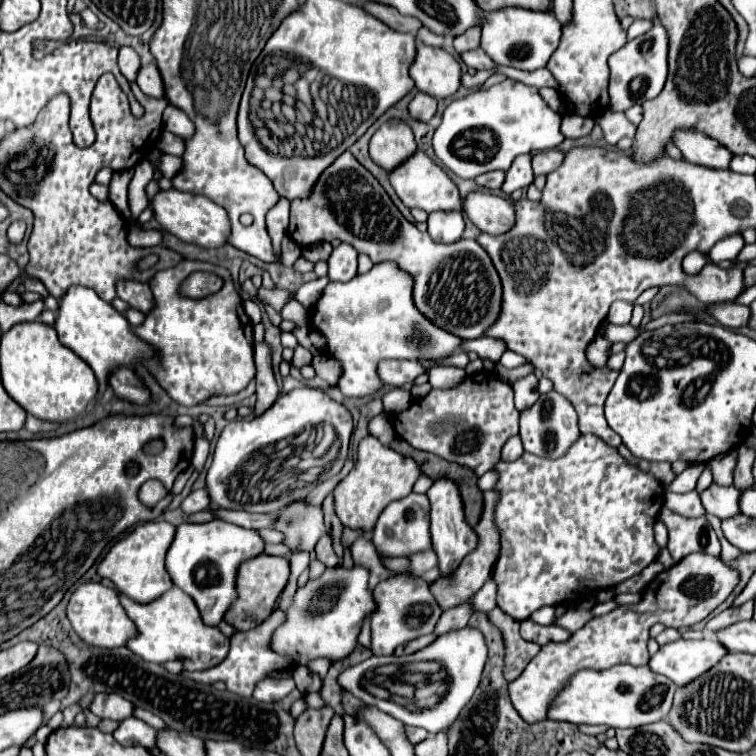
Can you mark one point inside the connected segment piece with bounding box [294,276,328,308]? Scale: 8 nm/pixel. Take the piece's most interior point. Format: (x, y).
(308, 293)

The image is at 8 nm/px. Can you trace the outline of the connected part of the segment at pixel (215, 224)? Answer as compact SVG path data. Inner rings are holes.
M176 188L160 190L156 198L150 202L150 206L160 226L184 242L192 242L204 248L222 248L224 244L228 244L228 232L230 232L228 212L206 196L180 192Z

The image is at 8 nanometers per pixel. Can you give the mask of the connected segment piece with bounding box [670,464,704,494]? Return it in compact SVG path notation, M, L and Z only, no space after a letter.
M694 464L694 466L688 466L682 474L678 474L676 476L676 480L672 482L672 492L688 492L688 490L694 490L696 488L696 482L698 482L698 478L700 478L700 474L702 474L702 470L704 470L704 464Z

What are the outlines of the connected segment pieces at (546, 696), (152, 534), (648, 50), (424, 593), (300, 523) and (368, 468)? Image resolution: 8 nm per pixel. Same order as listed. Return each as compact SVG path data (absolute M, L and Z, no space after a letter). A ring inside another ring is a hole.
M688 554L688 558L682 558L678 564L658 574L642 592L640 602L632 606L618 606L604 616L588 620L582 630L574 632L566 642L548 642L542 646L526 670L508 686L514 708L530 724L546 720L548 702L560 694L560 686L564 686L576 670L606 670L616 664L646 664L650 658L646 650L646 642L650 638L648 630L656 622L662 622L668 628L690 628L722 604L736 584L738 572L728 568L720 558L710 554Z
M160 520L160 522L140 524L126 538L122 538L110 548L110 552L104 556L104 560L98 566L98 574L102 578L110 578L114 586L128 598L140 604L154 602L156 598L160 598L160 594L168 592L174 586L164 566L168 546L172 546L174 536L176 536L176 526L170 522Z
M660 22L654 24L646 34L630 40L620 52L612 54L610 60L610 108L624 112L634 104L642 104L656 98L668 78L668 34Z
M398 572L382 580L374 590L374 602L376 610L372 614L372 652L376 656L388 656L394 652L396 646L430 634L442 614L434 596L428 590L428 584L422 578L406 572Z
M294 502L292 506L284 508L280 512L280 522L276 524L276 530L286 534L284 544L288 544L290 550L304 548L308 552L326 534L322 510L308 506L306 502Z
M364 436L358 446L358 462L350 470L350 474L336 486L334 500L336 500L336 514L344 526L372 530L382 510L392 502L408 496L412 492L414 482L420 476L420 466L412 462L412 458L404 458L400 452L384 446L374 436Z

